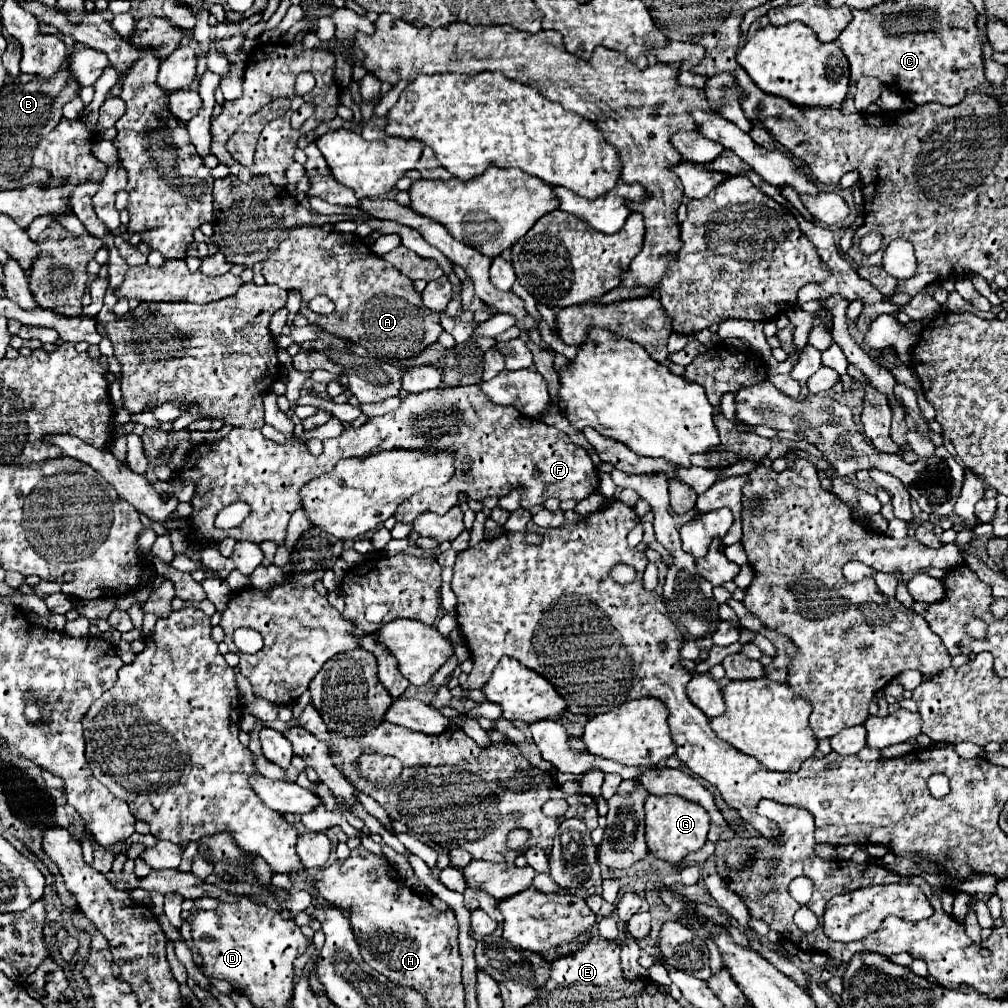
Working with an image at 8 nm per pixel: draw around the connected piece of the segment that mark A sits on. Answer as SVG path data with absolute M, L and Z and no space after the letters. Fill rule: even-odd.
M302 226L288 234L286 240L278 244L278 248L266 258L262 264L262 274L266 278L266 284L276 284L284 290L298 290L302 296L302 316L308 318L308 322L322 326L326 332L342 336L354 344L360 344L368 352L374 352L382 358L410 358L434 344L442 332L442 328L436 328L438 316L428 310L422 304L420 294L414 290L412 280L402 276L392 264L386 264L380 256L376 256L360 236L356 234L342 234L342 232L324 232L316 226ZM324 294L334 304L336 310L328 316L320 316L310 312L308 302L316 296ZM372 300L372 308L366 308L366 304Z

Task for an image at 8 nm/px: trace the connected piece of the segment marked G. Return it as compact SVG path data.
M650 794L646 798L646 842L656 858L678 864L684 856L704 846L708 828L710 828L710 816L700 804L688 802L682 796L674 796L674 794L666 794L666 796Z

